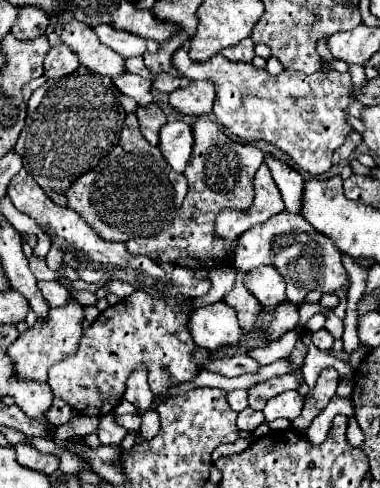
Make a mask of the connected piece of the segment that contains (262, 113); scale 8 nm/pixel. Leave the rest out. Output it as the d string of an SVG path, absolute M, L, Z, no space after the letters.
M185 41L174 54L172 54L172 64L174 68L190 78L190 80L208 80L214 84L216 88L216 98L214 98L214 116L216 122L220 122L220 126L224 126L230 134L246 140L246 142L266 142L272 144L276 148L280 148L282 152L286 152L294 164L302 170L308 172L312 176L320 176L324 172L330 170L332 166L332 152L336 148L340 148L346 140L346 136L354 130L348 124L348 106L356 100L352 94L352 82L350 82L350 74L344 72L336 72L336 70L318 70L310 76L306 76L304 72L296 72L296 70L284 70L278 76L268 74L264 68L256 68L254 64L246 64L246 62L232 62L228 58L224 58L222 54L216 54L212 58L208 58L206 62L192 62L188 56L188 45L190 41Z

